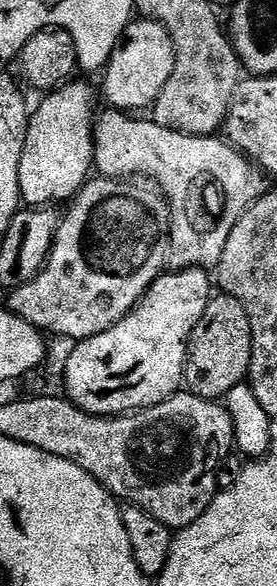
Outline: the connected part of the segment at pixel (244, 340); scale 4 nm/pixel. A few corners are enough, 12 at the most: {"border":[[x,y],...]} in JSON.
{"border":[[209,299],[185,357],[184,389],[224,399],[248,379],[251,320]]}

